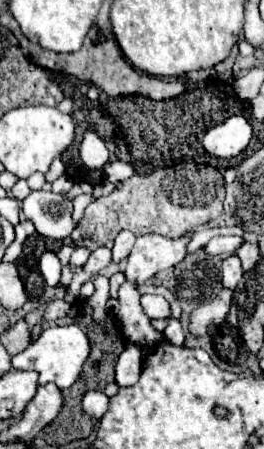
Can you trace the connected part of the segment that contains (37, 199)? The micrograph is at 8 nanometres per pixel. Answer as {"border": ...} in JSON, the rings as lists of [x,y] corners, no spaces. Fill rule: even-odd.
{"border":[[[35,190],[23,200],[21,210],[27,220],[33,222],[35,230],[45,238],[63,240],[75,228],[71,218],[73,202],[65,194]]]}

